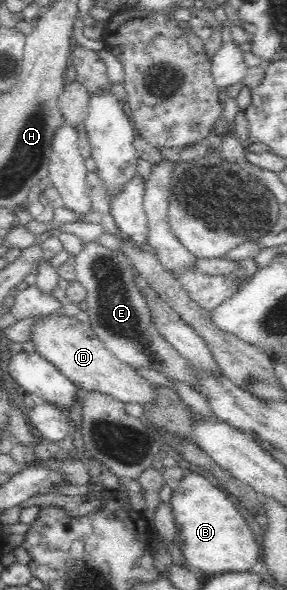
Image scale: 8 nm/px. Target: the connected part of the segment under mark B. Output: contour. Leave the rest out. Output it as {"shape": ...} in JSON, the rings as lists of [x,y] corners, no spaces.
{"shape":[[[191,469],[173,489],[170,501],[178,529],[179,548],[189,566],[199,574],[242,573],[256,564],[261,549],[250,525],[224,488],[208,481],[206,473]]]}

